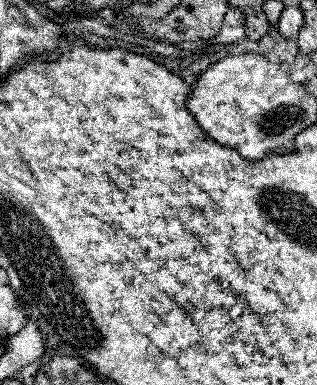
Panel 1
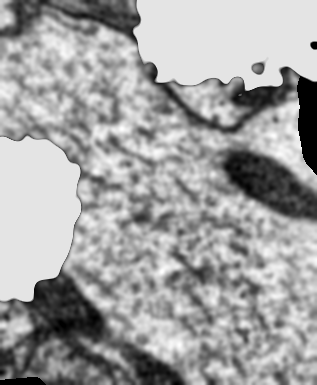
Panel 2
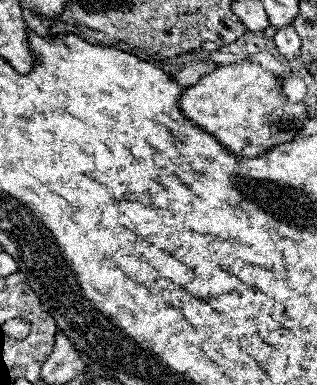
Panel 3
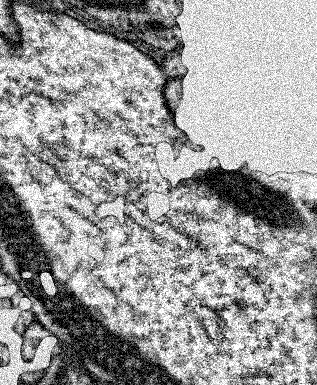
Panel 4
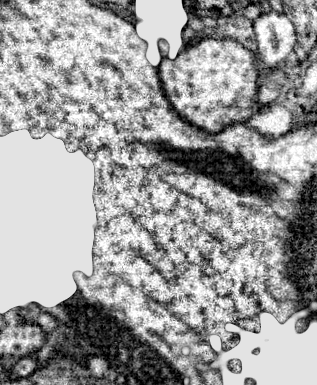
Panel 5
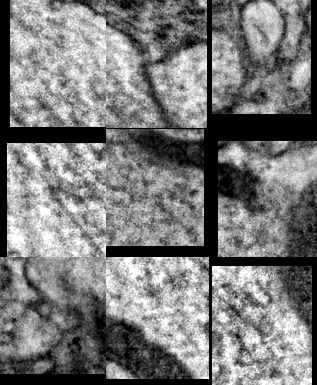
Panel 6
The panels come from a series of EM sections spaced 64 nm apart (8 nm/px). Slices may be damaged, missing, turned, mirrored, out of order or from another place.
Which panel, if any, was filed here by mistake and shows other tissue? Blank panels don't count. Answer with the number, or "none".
none

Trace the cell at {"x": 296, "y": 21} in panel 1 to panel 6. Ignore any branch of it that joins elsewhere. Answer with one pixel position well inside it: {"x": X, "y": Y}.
{"x": 262, "y": 23}

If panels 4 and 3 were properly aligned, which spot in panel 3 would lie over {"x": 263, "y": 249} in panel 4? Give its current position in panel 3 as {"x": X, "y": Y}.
{"x": 284, "y": 249}

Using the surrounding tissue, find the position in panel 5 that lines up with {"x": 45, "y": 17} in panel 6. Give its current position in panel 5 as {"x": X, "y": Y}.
{"x": 42, "y": 6}

